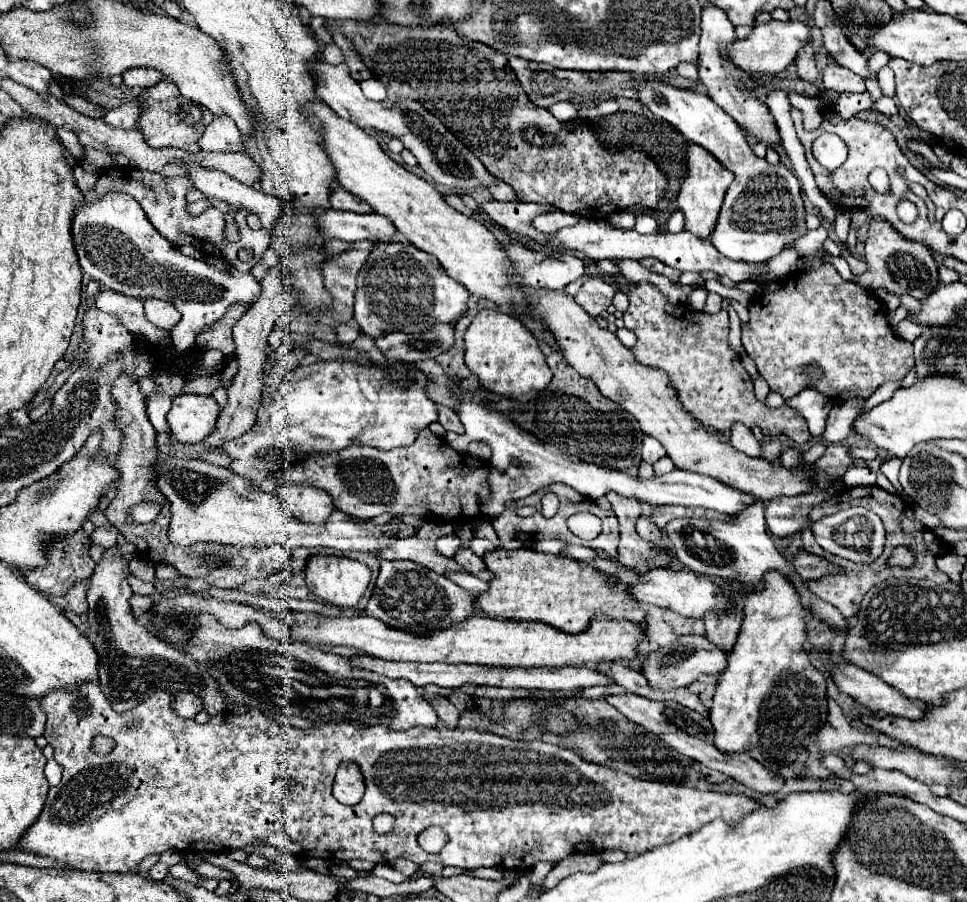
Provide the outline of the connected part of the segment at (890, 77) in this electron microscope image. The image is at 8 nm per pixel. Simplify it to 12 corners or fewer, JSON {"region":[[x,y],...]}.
{"region":[[882,67],[878,73],[882,93],[894,97],[894,71]]}

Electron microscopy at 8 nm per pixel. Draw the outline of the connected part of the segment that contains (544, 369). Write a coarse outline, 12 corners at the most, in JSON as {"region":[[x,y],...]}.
{"region":[[484,309],[466,335],[480,385],[518,401],[552,379],[538,339]]}

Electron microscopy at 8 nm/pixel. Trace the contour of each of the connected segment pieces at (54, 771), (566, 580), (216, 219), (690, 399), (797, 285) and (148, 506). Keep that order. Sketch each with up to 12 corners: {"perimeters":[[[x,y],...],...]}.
{"perimeters":[[[50,745],[43,748],[47,759],[44,773],[50,787],[58,785],[62,767]],[[494,549],[474,597],[488,617],[566,633],[598,615],[644,621],[586,561]],[[110,169],[100,187],[130,193],[172,245],[194,245],[242,273],[242,245],[224,237],[224,213],[190,217],[192,183],[150,171]],[[628,293],[640,363],[668,373],[682,405],[724,435],[740,421],[810,441],[790,405],[756,399],[728,347],[728,313]],[[832,263],[756,295],[742,345],[784,399],[870,397],[914,367]],[[140,503],[132,507],[134,523],[150,523],[160,512],[159,503]]]}

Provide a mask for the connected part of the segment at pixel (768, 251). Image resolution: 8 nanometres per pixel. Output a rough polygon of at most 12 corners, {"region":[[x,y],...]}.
{"region":[[638,83],[638,101],[736,177],[710,235],[764,263],[806,231],[800,183],[750,149],[708,95]]}

